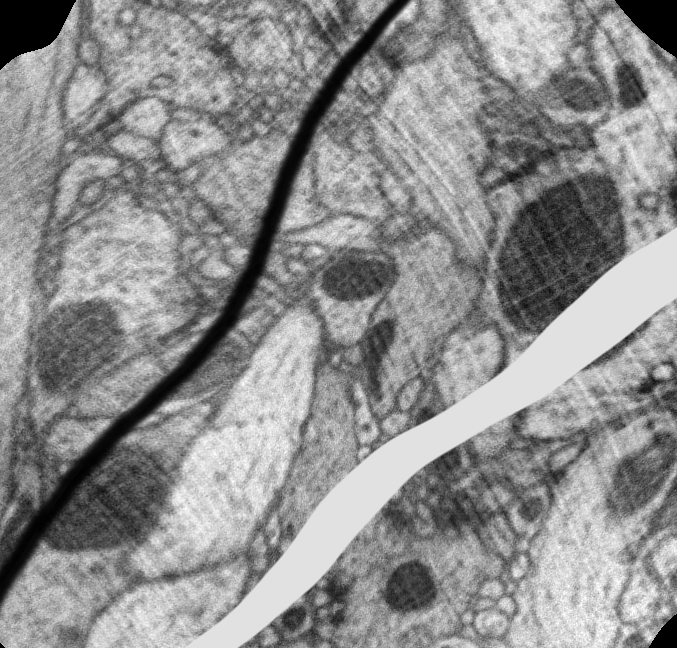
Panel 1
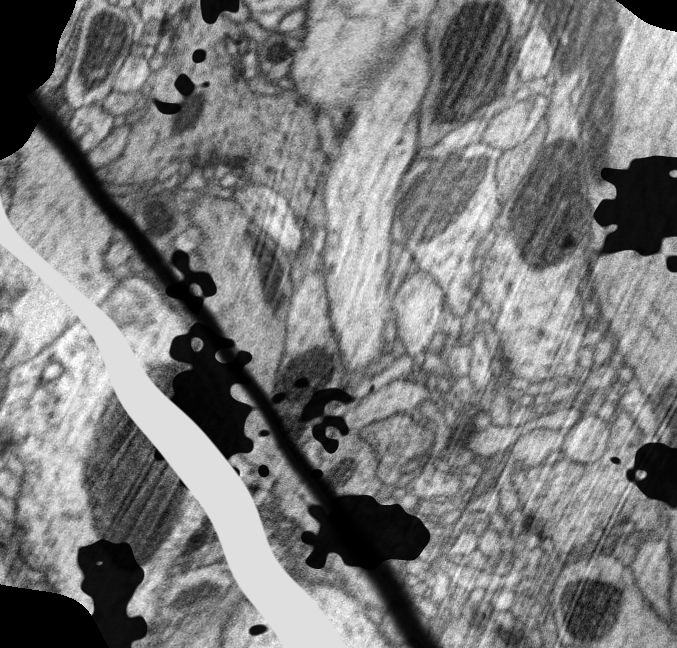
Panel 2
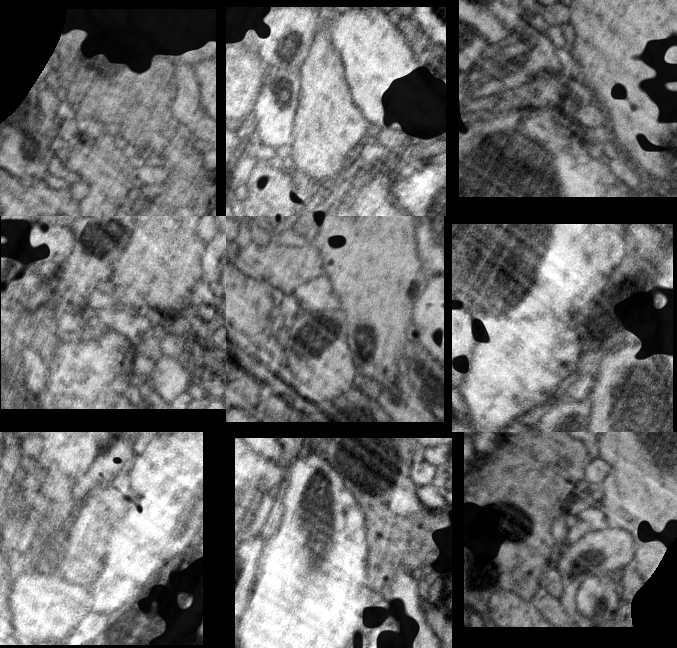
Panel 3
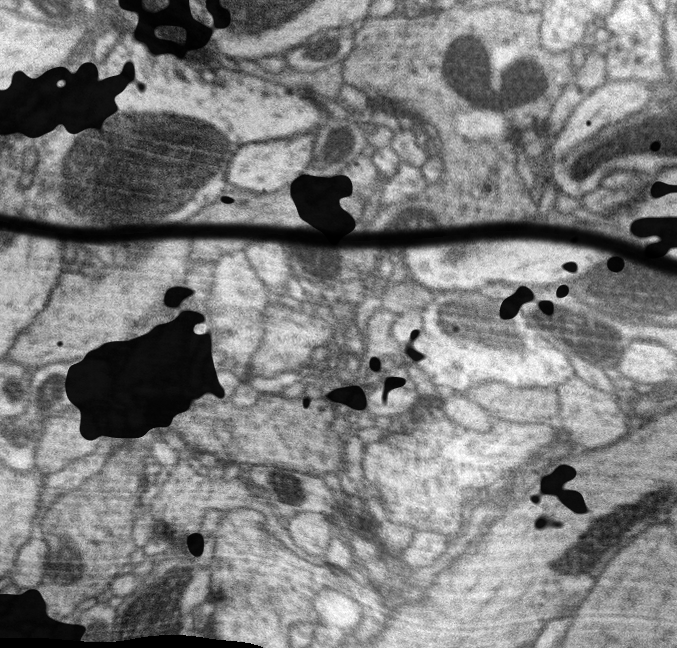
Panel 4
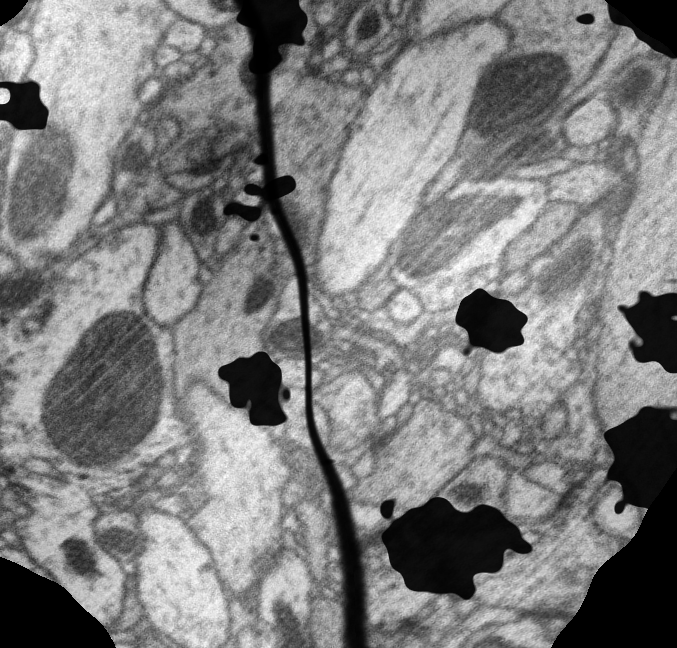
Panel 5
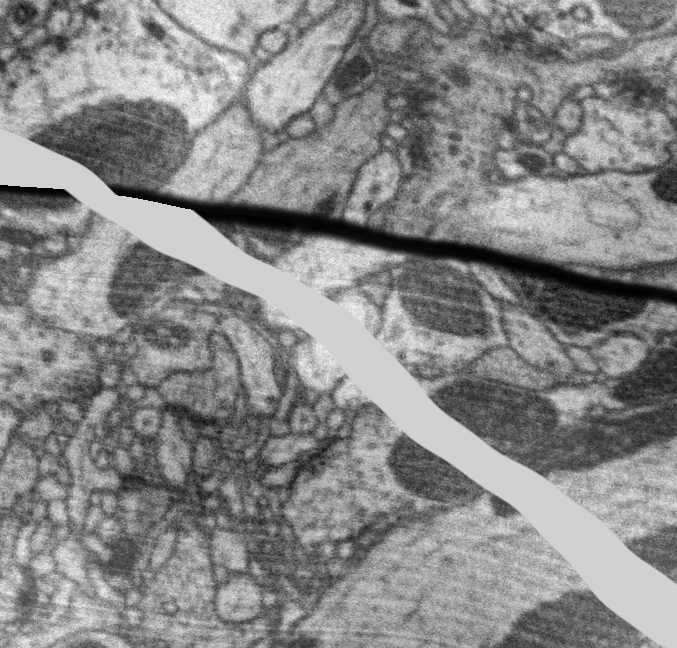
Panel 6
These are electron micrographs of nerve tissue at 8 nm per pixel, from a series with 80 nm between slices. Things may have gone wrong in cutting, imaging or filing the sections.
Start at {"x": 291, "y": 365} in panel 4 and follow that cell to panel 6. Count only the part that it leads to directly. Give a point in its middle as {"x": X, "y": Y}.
{"x": 212, "y": 396}

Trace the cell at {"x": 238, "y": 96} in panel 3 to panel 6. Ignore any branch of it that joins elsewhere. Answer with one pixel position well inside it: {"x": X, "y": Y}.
{"x": 18, "y": 472}

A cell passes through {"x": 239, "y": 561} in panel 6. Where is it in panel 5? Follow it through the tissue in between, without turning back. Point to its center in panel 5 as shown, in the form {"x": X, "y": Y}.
{"x": 478, "y": 489}

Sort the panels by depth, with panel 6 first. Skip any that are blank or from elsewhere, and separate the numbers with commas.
6, 2, 1, 5, 4, 3

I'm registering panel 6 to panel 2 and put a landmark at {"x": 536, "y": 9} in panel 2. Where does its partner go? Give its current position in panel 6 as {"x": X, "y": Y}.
{"x": 665, "y": 340}

